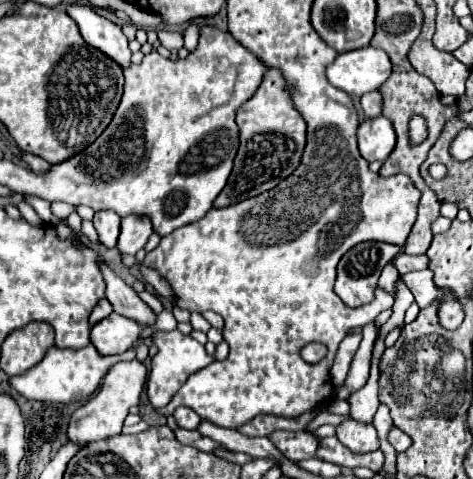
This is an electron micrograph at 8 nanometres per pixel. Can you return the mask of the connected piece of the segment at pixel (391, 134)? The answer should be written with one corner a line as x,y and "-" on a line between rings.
385,116
367,118
359,122
357,140
359,140
359,152
367,162
373,160
383,162
395,148
395,130

